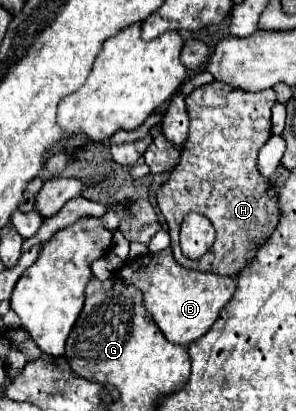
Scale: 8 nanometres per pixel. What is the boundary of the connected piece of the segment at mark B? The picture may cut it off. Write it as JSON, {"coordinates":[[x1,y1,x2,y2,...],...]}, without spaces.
{"coordinates":[[165,248,159,254,147,254,125,262,119,270,119,276,125,282,135,284,143,292,145,308,151,312,155,324,165,334,165,338,183,346,195,342,197,338,209,332,213,322,219,318,219,312,225,308,225,304,233,298,237,290,237,282,233,278,187,270,179,266,173,260,171,248]]}

